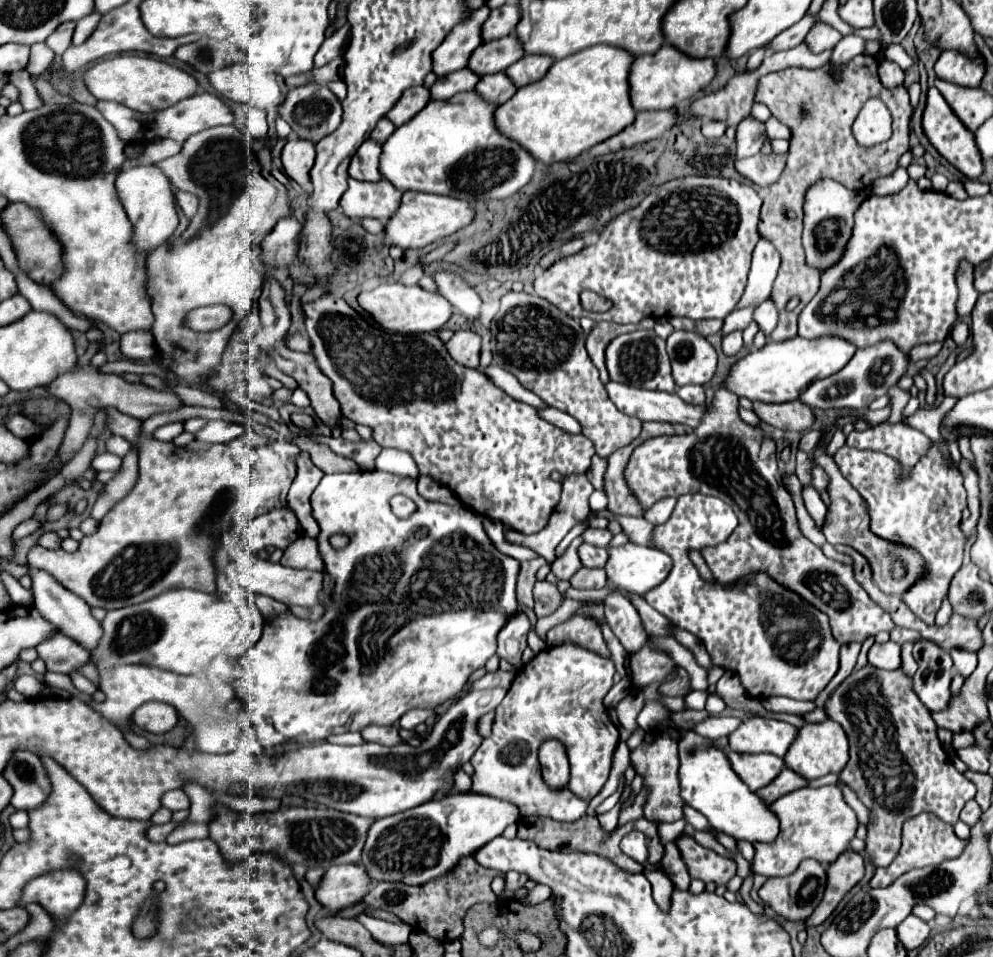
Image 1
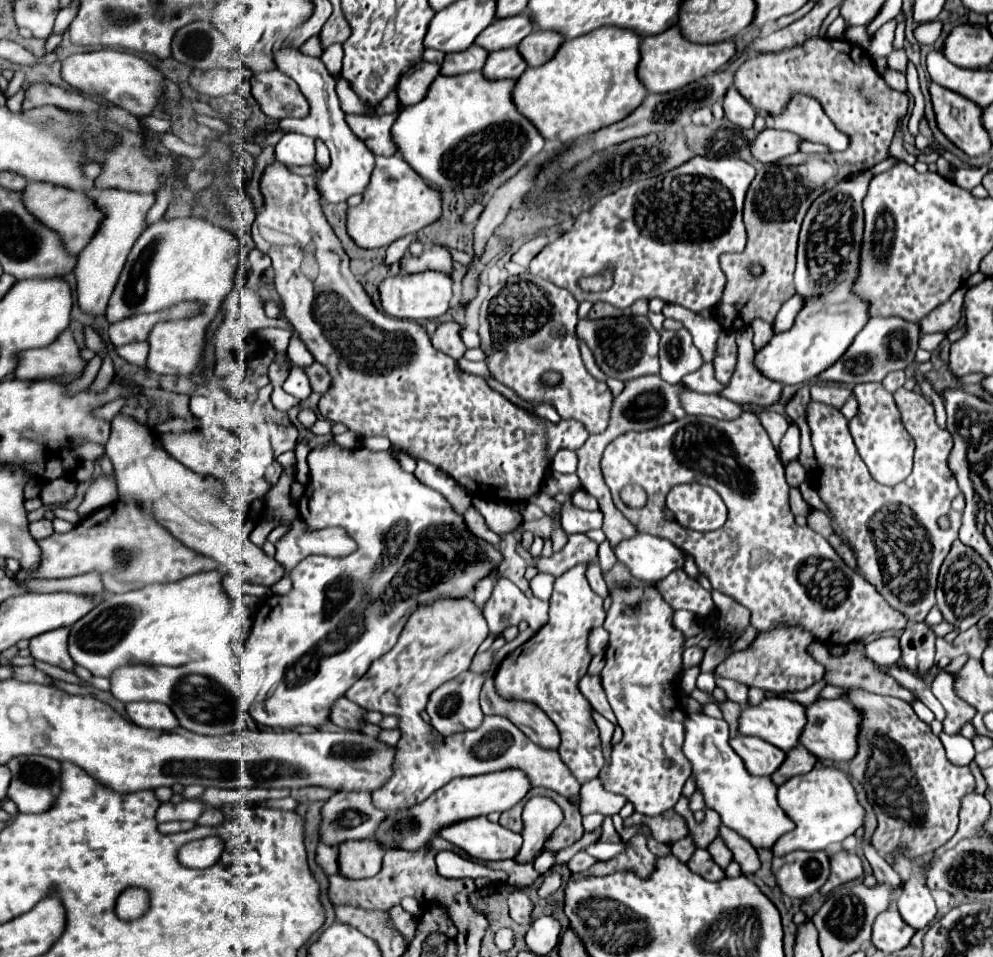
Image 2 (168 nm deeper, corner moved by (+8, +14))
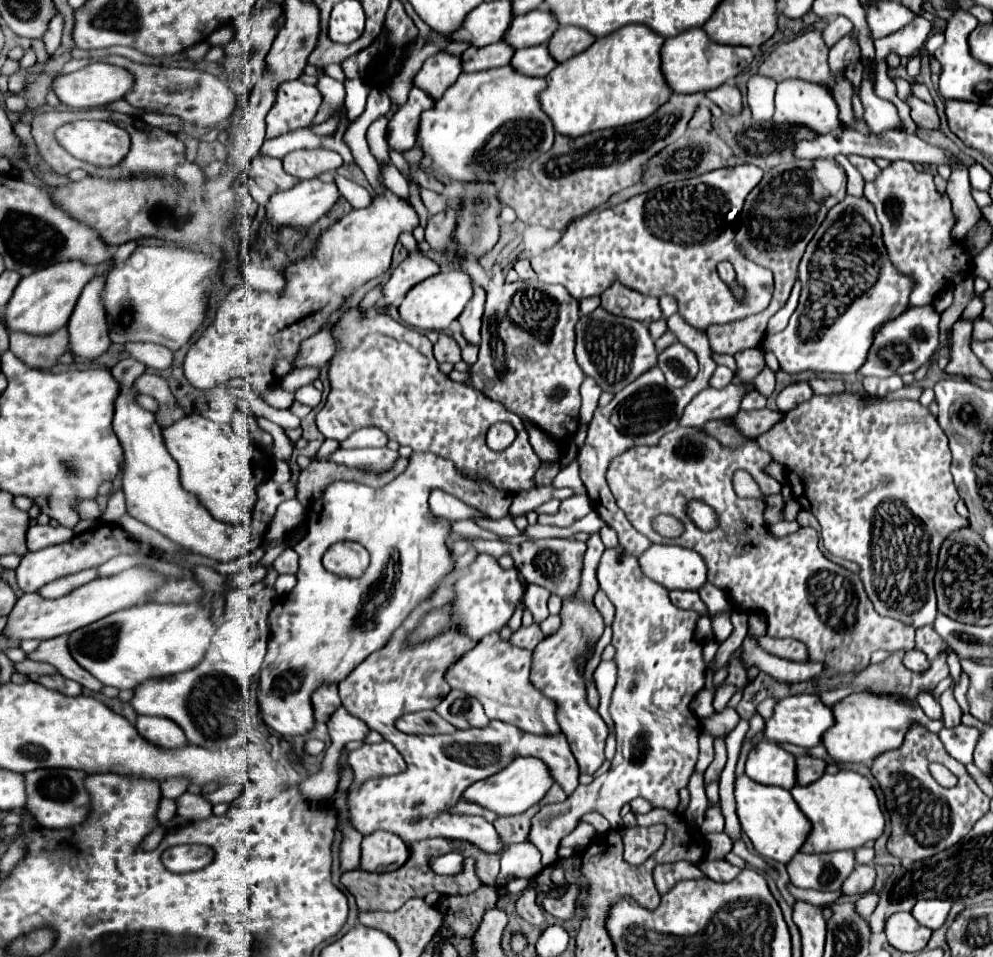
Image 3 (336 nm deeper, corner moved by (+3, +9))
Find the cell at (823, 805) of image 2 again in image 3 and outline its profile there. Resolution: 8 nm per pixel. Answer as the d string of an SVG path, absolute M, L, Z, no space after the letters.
M856 771L824 775L808 787L794 787L792 797L802 813L812 821L812 833L802 845L802 853L826 853L838 849L858 849L866 841L876 841L884 833L886 819L868 777Z

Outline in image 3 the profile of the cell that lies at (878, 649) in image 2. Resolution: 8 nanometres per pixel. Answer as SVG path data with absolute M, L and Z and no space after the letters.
M912 649L912 653L906 653L904 665L906 665L910 671L918 671L918 673L924 673L924 671L930 669L928 657L926 657L922 651L918 651L918 649Z

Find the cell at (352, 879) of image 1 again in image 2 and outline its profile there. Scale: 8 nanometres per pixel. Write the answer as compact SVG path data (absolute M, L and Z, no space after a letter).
M349 840L337 846L339 850L339 874L349 880L371 878L381 870L381 858L385 848L379 848L375 840Z

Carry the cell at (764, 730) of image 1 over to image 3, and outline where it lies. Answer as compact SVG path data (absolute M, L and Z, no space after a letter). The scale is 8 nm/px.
M796 695L796 697L786 697L776 703L774 715L770 721L766 721L764 735L770 741L786 741L794 743L798 747L810 749L822 743L824 733L834 725L834 713L832 707L822 703L820 695Z

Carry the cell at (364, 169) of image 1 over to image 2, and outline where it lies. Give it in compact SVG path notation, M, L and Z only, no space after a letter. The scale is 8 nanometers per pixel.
M347 114L347 124L351 124L351 130L355 132L355 136L363 144L367 144L367 148L375 156L393 156L397 150L391 140L391 126L395 118L397 114L387 114L387 116Z

